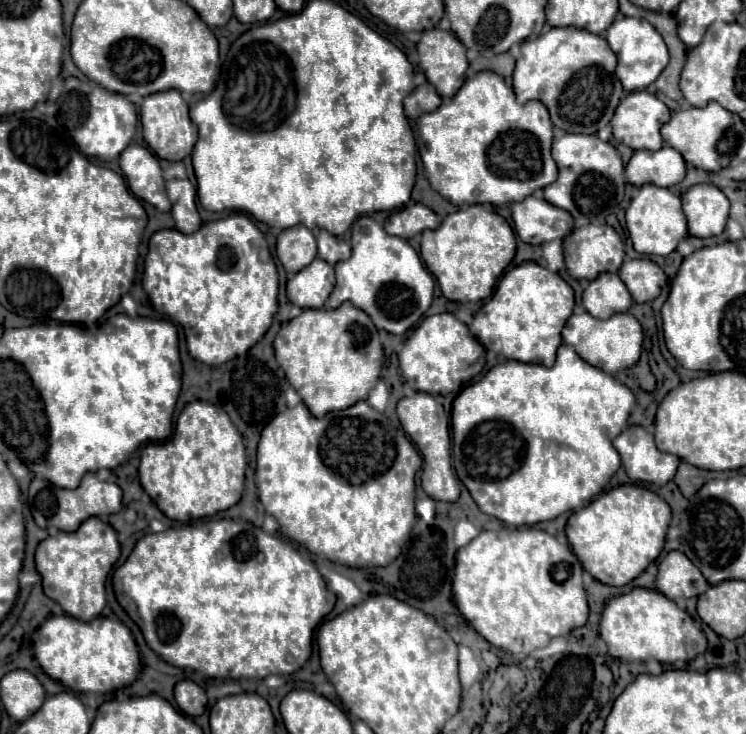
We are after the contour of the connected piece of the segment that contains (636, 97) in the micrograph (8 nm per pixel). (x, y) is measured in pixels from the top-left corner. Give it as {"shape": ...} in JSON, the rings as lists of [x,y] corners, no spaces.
{"shape":[[[647,90],[629,93],[611,119],[613,137],[623,145],[639,149],[661,149],[661,125],[671,119],[671,111],[657,96]]]}

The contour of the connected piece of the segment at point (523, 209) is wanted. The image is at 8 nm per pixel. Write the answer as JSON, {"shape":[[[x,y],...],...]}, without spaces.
{"shape":[[[533,195],[513,203],[513,223],[519,239],[531,245],[563,239],[573,229],[571,213]]]}

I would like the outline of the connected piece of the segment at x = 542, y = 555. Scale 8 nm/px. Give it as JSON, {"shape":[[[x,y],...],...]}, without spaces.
{"shape":[[[503,527],[501,531],[481,531],[479,537],[475,537],[469,545],[457,551],[453,597],[463,617],[491,645],[505,649],[509,653],[529,655],[533,649],[545,647],[551,639],[585,625],[589,607],[581,575],[583,567],[575,557],[575,553],[571,551],[571,547],[559,543],[553,535],[531,527],[529,529]]]}

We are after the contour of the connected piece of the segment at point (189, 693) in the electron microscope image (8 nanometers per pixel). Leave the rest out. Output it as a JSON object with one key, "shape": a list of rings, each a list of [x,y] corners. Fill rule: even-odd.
{"shape":[[[181,681],[175,685],[175,703],[185,715],[195,717],[207,709],[207,695],[195,681]]]}

